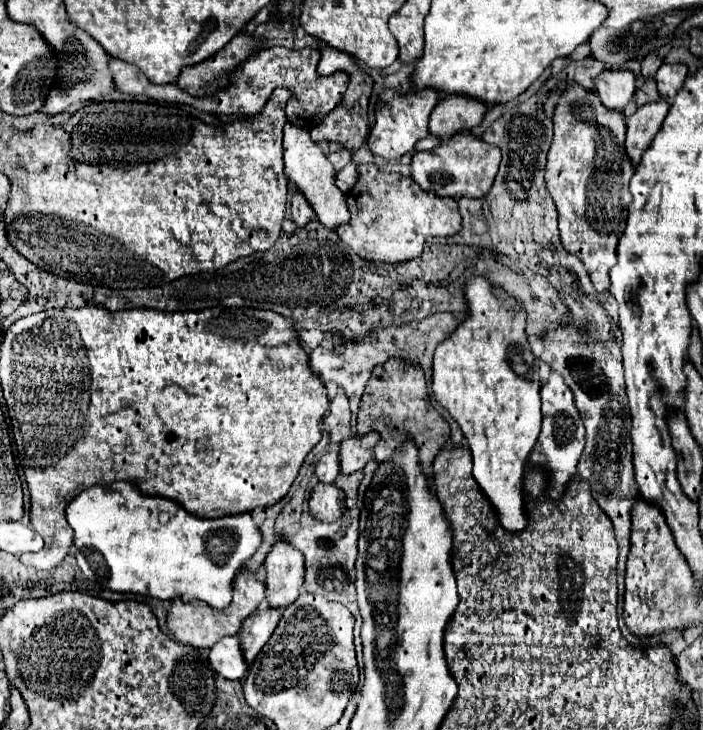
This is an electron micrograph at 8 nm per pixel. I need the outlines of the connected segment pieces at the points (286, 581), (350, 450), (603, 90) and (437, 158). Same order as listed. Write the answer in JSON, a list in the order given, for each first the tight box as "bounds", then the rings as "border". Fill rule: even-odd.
[{"bounds":[265,546,305,608],"border":[[[273,546],[265,558],[265,594],[269,608],[287,608],[301,592],[305,564],[293,546]]]},{"bounds":[339,432,377,474],"border":[[[367,432],[363,436],[353,436],[353,438],[343,440],[339,444],[341,474],[363,470],[363,466],[373,458],[375,444],[377,444],[377,432]]]},{"bounds":[595,70,635,110],"border":[[[605,70],[597,76],[595,86],[605,108],[623,110],[635,92],[635,74],[631,70]]]},{"bounds":[411,134,501,198],"border":[[[453,134],[429,152],[415,152],[411,162],[411,178],[427,192],[451,198],[481,198],[493,184],[501,162],[497,146],[485,144],[473,134]]]}]

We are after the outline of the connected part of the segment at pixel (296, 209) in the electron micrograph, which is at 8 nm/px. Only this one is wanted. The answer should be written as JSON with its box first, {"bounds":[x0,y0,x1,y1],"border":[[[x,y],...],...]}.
{"bounds":[291,194,313,228],"border":[[[293,194],[293,200],[291,200],[291,220],[295,226],[303,228],[307,226],[309,218],[313,218],[313,210],[309,210],[309,206],[305,204],[305,198],[301,198],[301,194]]]}

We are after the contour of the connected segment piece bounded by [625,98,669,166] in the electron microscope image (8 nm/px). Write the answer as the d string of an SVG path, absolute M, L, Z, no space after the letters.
M659 98L657 102L643 104L635 110L633 116L627 118L627 140L625 148L629 152L631 162L637 166L641 160L641 154L651 144L655 134L659 132L665 116L669 110L669 100Z

